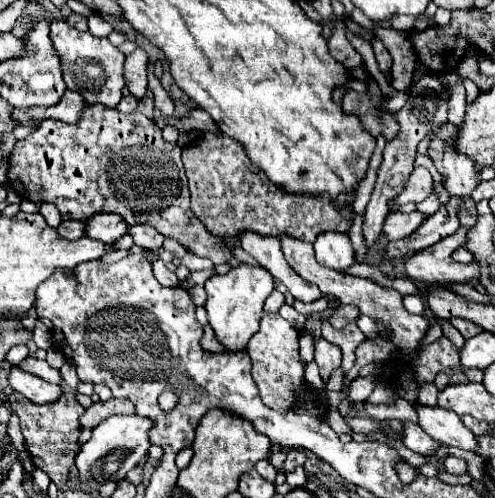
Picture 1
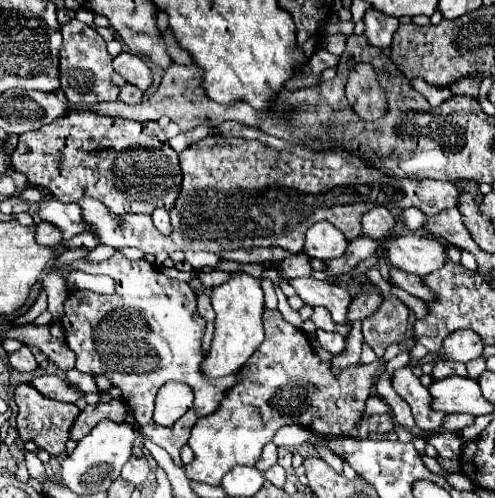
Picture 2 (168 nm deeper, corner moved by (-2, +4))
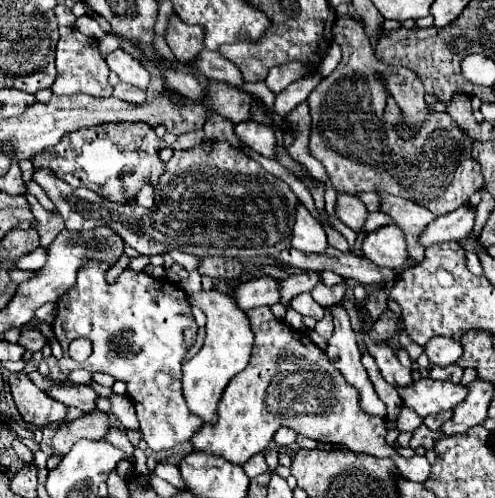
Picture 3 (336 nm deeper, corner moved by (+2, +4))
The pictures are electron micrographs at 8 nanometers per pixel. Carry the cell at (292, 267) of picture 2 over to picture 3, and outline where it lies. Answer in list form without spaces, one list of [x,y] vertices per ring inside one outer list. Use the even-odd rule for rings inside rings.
[[[270,276],[242,282],[232,290],[232,298],[236,300],[240,310],[250,310],[252,306],[272,306],[280,302],[280,290],[276,282],[278,280]]]

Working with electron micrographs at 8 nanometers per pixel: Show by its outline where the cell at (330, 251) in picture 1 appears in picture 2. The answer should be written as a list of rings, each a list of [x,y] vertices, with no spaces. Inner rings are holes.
[[[316,222],[316,226],[308,228],[304,252],[310,258],[320,258],[320,260],[340,258],[346,254],[346,248],[348,240],[330,222]]]

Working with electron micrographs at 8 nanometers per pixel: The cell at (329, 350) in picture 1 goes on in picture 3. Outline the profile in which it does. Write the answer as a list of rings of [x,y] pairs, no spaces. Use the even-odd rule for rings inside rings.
[[[326,310],[324,318],[316,324],[316,332],[318,332],[322,338],[326,338],[326,340],[332,336],[332,332],[334,332],[334,324],[332,324],[332,312],[330,312],[330,310]]]

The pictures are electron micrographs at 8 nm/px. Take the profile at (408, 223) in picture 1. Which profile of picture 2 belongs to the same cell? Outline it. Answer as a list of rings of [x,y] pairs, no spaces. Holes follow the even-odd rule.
[[[384,206],[368,212],[362,218],[362,230],[364,230],[364,234],[372,234],[372,238],[376,238],[376,240],[384,240],[384,242],[390,240],[394,226],[396,226],[396,218]]]

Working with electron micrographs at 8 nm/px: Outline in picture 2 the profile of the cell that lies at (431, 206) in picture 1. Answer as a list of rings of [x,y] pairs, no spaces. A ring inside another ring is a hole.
[[[406,208],[404,220],[410,230],[420,230],[424,226],[424,212],[420,208]]]

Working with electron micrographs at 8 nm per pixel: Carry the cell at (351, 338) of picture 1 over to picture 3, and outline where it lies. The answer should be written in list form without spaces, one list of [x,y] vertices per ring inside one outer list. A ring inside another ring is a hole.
[[[302,292],[290,300],[290,308],[300,312],[302,316],[312,316],[314,320],[320,320],[324,316],[324,308],[314,302],[310,292]]]

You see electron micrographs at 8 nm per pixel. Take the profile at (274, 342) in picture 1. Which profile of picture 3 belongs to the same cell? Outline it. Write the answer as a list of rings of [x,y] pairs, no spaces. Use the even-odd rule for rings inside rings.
[[[270,306],[250,308],[246,316],[254,332],[250,362],[226,386],[220,398],[216,426],[202,426],[198,434],[192,436],[190,442],[196,450],[224,456],[232,464],[244,464],[254,454],[264,452],[274,432],[280,426],[286,426],[296,434],[318,442],[346,446],[352,452],[366,452],[376,458],[392,458],[400,474],[412,482],[424,482],[428,478],[430,464],[426,456],[408,460],[388,446],[384,418],[376,418],[360,410],[356,388],[344,382],[342,374],[332,366],[328,356],[304,332],[296,332],[284,320],[274,318]]]

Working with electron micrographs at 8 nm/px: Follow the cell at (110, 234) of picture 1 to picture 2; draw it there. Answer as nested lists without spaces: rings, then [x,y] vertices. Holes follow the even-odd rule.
[[[40,200],[38,204],[40,204],[38,212],[40,218],[56,224],[64,234],[64,242],[68,242],[78,234],[94,230],[94,226],[84,220],[82,208],[78,204],[62,204],[60,200],[50,200],[50,202]]]

